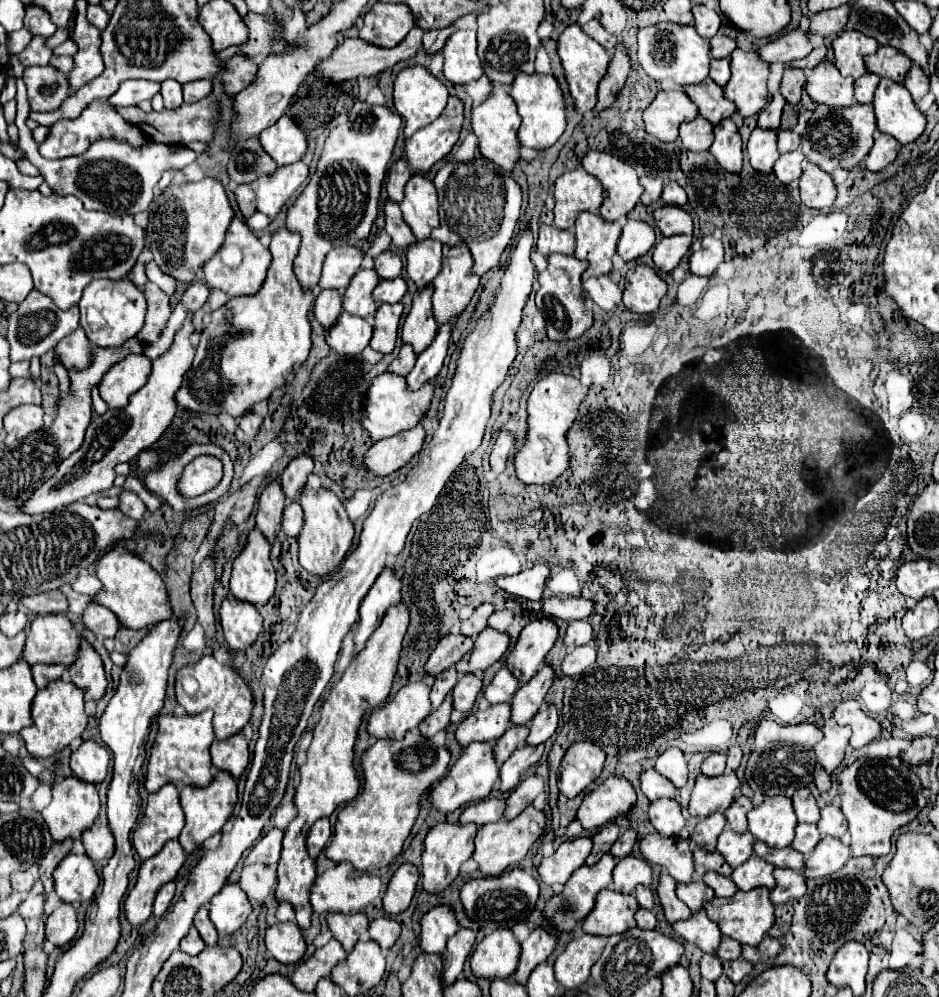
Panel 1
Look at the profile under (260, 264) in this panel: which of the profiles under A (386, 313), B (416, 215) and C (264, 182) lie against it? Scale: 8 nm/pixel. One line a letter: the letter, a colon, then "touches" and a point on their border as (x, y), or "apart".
A: apart
B: apart
C: apart

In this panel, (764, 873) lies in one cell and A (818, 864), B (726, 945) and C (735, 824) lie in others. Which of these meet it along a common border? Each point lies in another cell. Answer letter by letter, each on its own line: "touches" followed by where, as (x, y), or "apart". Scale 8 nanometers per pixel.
A: apart
B: apart
C: apart

